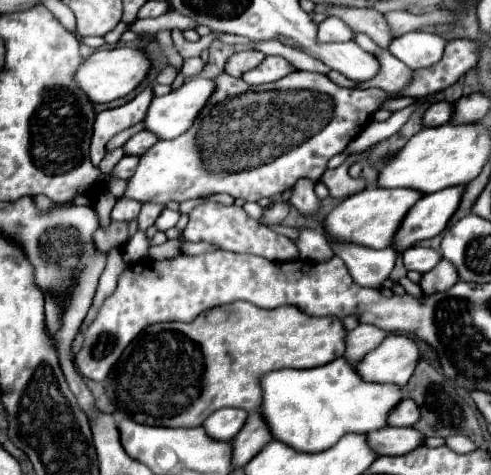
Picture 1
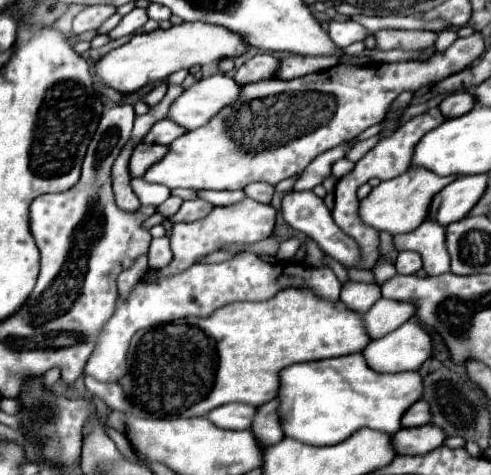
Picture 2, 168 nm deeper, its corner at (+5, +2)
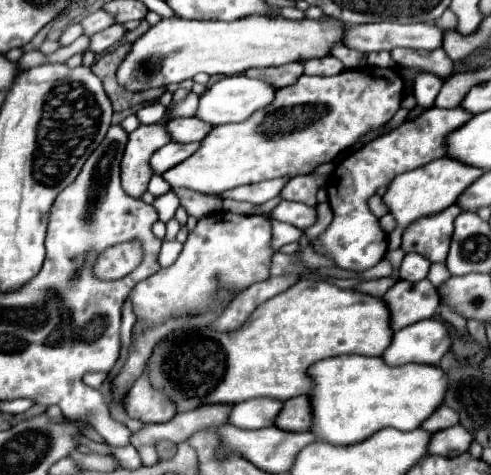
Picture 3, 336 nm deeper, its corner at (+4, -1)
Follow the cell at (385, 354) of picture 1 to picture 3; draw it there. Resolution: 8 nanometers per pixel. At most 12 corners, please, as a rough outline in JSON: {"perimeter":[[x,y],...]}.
{"perimeter":[[430,318],[398,330],[382,358],[390,366],[438,364],[452,338]]}

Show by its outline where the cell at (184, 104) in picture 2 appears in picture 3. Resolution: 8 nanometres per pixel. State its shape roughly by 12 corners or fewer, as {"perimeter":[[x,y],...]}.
{"perimeter":[[244,74],[208,86],[196,118],[244,122],[276,86]]}

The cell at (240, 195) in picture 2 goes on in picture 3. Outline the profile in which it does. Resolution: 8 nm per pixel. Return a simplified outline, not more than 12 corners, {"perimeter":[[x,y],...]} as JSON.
{"perimeter":[[170,190],[156,196],[152,206],[159,220],[168,222],[180,206]]}

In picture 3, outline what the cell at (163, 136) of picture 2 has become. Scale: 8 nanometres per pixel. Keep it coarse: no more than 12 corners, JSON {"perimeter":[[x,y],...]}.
{"perimeter":[[200,118],[166,124],[172,140],[200,142],[212,124]]}

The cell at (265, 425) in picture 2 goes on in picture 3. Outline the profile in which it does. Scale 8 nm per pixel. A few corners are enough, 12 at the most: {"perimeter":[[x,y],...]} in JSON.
{"perimeter":[[308,396],[284,402],[276,426],[306,432],[312,426]]}

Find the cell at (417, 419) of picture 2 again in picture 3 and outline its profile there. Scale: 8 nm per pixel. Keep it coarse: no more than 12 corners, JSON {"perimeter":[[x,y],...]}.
{"perimeter":[[440,408],[422,424],[434,432],[456,426],[458,414],[452,408]]}

